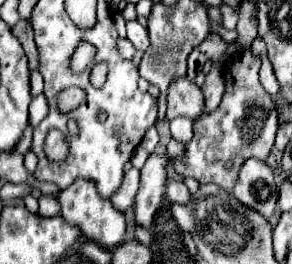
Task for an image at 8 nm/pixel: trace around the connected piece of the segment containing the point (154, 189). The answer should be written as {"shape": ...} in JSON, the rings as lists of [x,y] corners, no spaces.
{"shape":[[[151,154],[141,168],[141,186],[135,198],[135,220],[141,226],[151,226],[153,216],[165,198],[169,160],[167,154]]]}

